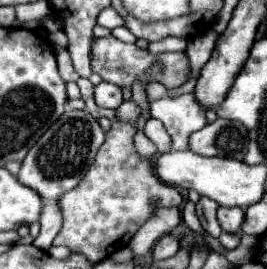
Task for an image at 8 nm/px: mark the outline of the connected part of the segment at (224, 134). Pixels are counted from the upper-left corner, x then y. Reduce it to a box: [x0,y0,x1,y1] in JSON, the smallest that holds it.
[190,119,248,161]

